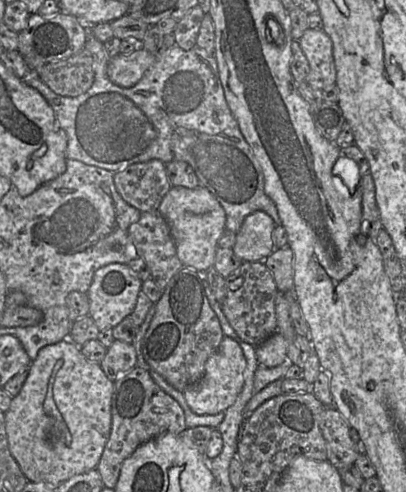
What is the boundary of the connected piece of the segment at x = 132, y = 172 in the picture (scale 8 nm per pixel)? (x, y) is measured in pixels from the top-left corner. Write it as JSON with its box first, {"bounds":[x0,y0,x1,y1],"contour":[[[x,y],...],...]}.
{"bounds":[114,159,172,213],"contour":[[[158,159],[129,165],[114,174],[114,184],[123,200],[141,213],[157,210],[172,187],[166,164]]]}

